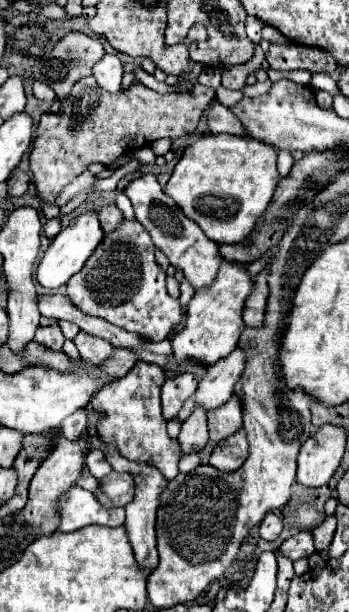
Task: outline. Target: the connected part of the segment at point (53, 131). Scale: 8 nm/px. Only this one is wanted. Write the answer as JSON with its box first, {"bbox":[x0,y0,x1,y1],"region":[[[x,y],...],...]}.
{"bbox":[30,77,214,203],"region":[[[92,77],[80,79],[68,99],[62,101],[62,111],[58,115],[44,113],[38,123],[34,149],[30,153],[36,191],[42,199],[54,203],[60,191],[86,171],[90,163],[110,163],[160,137],[174,139],[192,133],[214,97],[214,91],[200,83],[189,92],[162,95],[144,85],[130,85],[126,93],[108,93],[100,91]]]}

